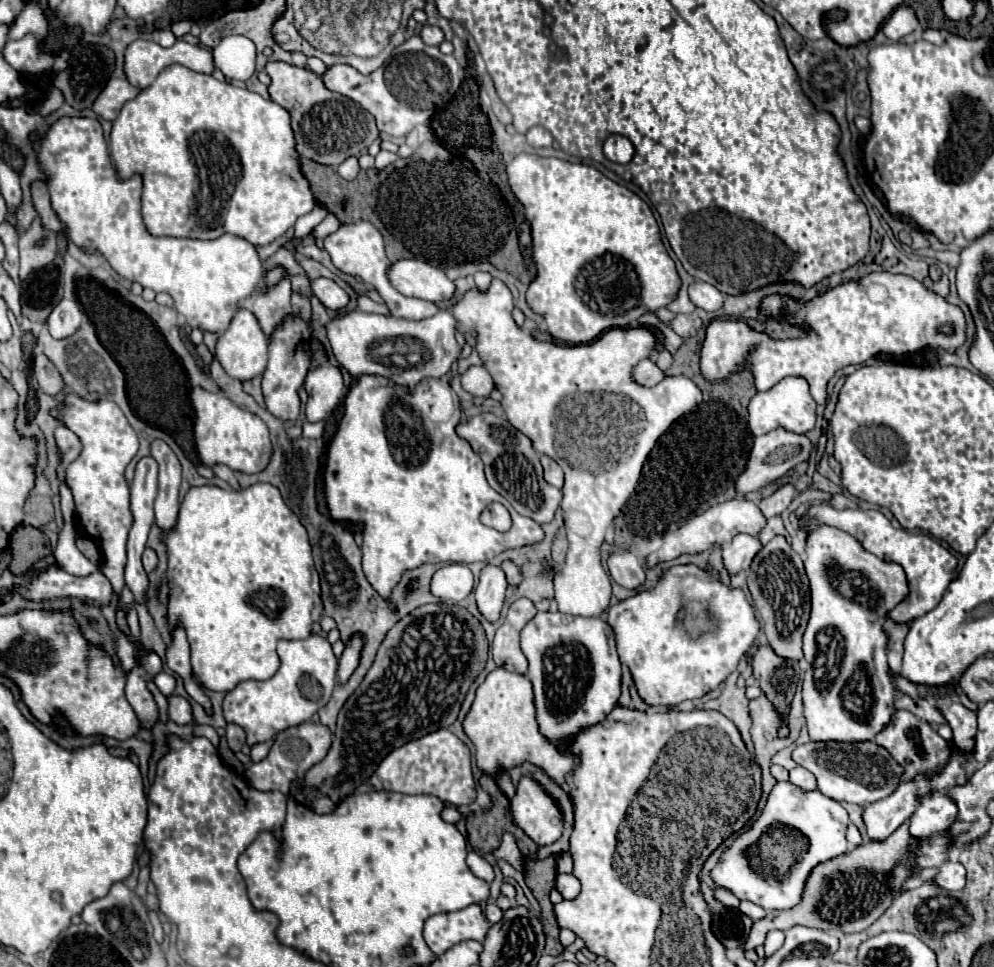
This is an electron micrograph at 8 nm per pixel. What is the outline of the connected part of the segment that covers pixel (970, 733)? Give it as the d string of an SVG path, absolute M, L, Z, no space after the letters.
M952 702L950 706L938 706L942 716L948 720L948 724L954 730L952 742L962 750L962 752L972 752L974 750L974 736L978 732L976 726L976 714L968 708L964 708L960 702Z

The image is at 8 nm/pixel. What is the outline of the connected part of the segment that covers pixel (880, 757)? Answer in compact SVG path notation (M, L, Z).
M808 742L794 748L792 760L814 774L818 790L824 796L834 798L838 802L852 802L860 806L890 796L900 784L898 778L902 774L902 766L898 766L894 758L884 748L878 748L874 742Z

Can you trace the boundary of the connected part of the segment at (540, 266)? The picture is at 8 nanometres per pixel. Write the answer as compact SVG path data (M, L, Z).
M518 154L510 164L508 164L508 182L512 192L516 194L516 198L520 200L520 204L524 206L524 214L526 220L532 228L532 260L536 264L536 280L530 282L528 292L526 292L526 304L532 308L534 314L544 318L546 324L546 332L554 338L555 341L566 344L588 344L594 338L598 338L600 334L604 334L610 328L628 328L630 324L636 324L636 320L646 314L646 312L656 312L662 306L668 306L676 294L678 294L678 286L680 286L680 278L676 274L674 262L672 258L666 254L660 234L658 234L658 224L648 208L646 202L642 202L634 192L630 192L626 186L620 186L616 182L612 182L610 178L606 178L604 174L600 174L596 168L592 166L584 166L584 164L572 164L572 162L564 162L558 158L540 158L536 154Z

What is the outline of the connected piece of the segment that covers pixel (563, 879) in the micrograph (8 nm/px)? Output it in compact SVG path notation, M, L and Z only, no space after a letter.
M558 874L556 890L562 894L564 900L574 900L580 892L580 882L572 874Z

